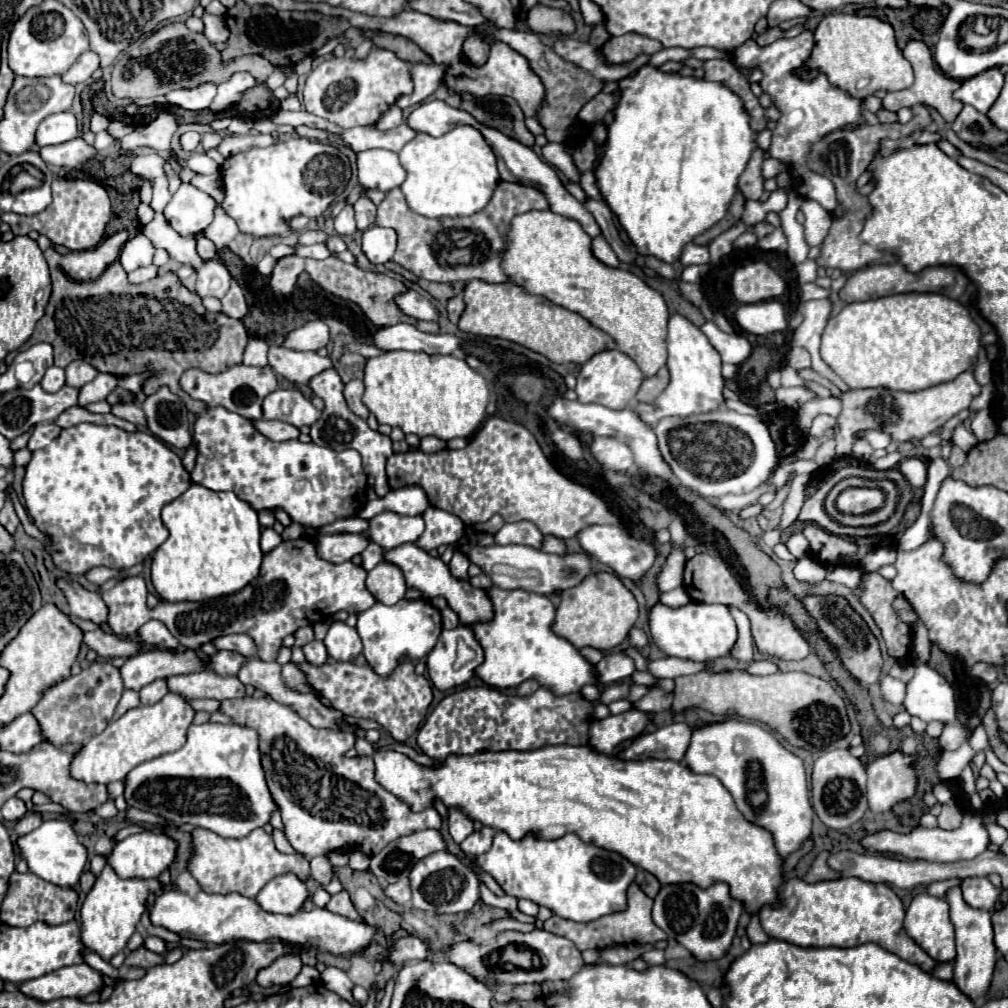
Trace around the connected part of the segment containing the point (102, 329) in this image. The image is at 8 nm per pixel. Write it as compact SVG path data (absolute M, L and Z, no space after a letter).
M53 247L45 251L45 257L51 269L53 293L45 317L39 319L35 333L23 349L49 341L55 349L57 367L67 367L69 361L83 359L95 365L101 373L117 377L153 367L163 373L145 383L145 395L167 385L173 393L183 397L179 385L183 371L197 367L207 373L221 373L239 363L249 343L249 333L243 321L225 313L207 311L201 297L191 293L179 281L175 271L159 273L155 279L141 285L131 285L127 273L121 269L119 261L115 261L99 279L77 283L57 265Z

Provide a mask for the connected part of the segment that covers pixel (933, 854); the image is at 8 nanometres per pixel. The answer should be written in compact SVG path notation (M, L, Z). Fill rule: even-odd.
M965 813L961 827L953 829L953 831L945 831L945 829L939 829L939 827L937 829L915 827L909 833L883 829L883 831L867 833L861 839L861 845L869 853L877 853L877 855L901 855L905 859L925 859L925 861L941 861L941 863L945 863L945 861L961 861L961 859L977 857L979 853L983 853L987 849L989 835L981 827L981 815Z

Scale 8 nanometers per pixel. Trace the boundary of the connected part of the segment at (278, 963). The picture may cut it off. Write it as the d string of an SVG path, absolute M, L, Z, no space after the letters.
M285 953L281 957L277 957L271 965L259 969L257 973L257 983L261 987L271 987L271 985L287 985L291 983L297 973L301 971L301 959L295 953Z

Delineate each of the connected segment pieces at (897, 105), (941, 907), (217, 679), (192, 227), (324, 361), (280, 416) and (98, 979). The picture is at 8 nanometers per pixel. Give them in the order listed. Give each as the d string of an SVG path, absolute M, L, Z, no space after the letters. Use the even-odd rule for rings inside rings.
M909 41L907 47L903 49L903 57L913 65L913 73L915 73L915 83L903 91L893 91L893 93L887 93L883 97L883 107L887 111L899 111L901 107L913 107L913 105L929 105L933 107L947 123L953 123L955 117L959 115L963 103L961 101L955 101L953 99L953 91L957 91L961 87L961 83L957 79L951 79L947 77L939 67L937 63L933 61L931 57L931 51L929 47L923 43L923 41Z
M915 895L905 915L905 931L933 959L941 963L955 959L953 923L949 919L949 903L943 897Z
M213 673L173 675L167 679L169 691L185 699L233 699L245 697L245 685L237 677L221 677Z
M181 183L169 205L163 209L163 215L181 237L195 239L199 257L213 259L215 245L205 235L205 229L213 223L213 211L215 201L207 193L189 183Z
M281 345L269 347L269 365L297 385L307 385L315 375L333 367L329 357L321 357L315 351L295 351Z
M277 389L263 401L263 417L303 427L313 425L321 417L321 411L299 389Z
M87 963L61 967L33 981L21 983L21 991L41 1001L53 1001L61 997L85 997L103 989L103 973Z

